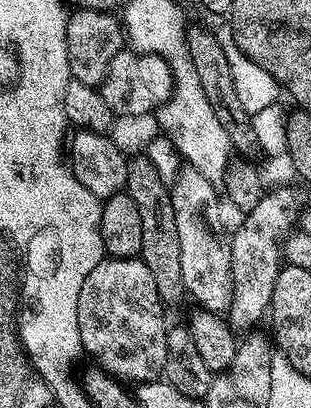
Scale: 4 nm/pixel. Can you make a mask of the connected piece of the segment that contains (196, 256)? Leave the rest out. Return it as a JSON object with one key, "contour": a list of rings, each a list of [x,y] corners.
{"contour":[[[189,168],[178,175],[170,187],[170,195],[181,247],[181,273],[186,293],[191,302],[195,301],[196,307],[219,316],[231,309],[231,247],[224,241],[222,244],[219,238],[223,226],[216,190],[218,192],[213,182]]]}

